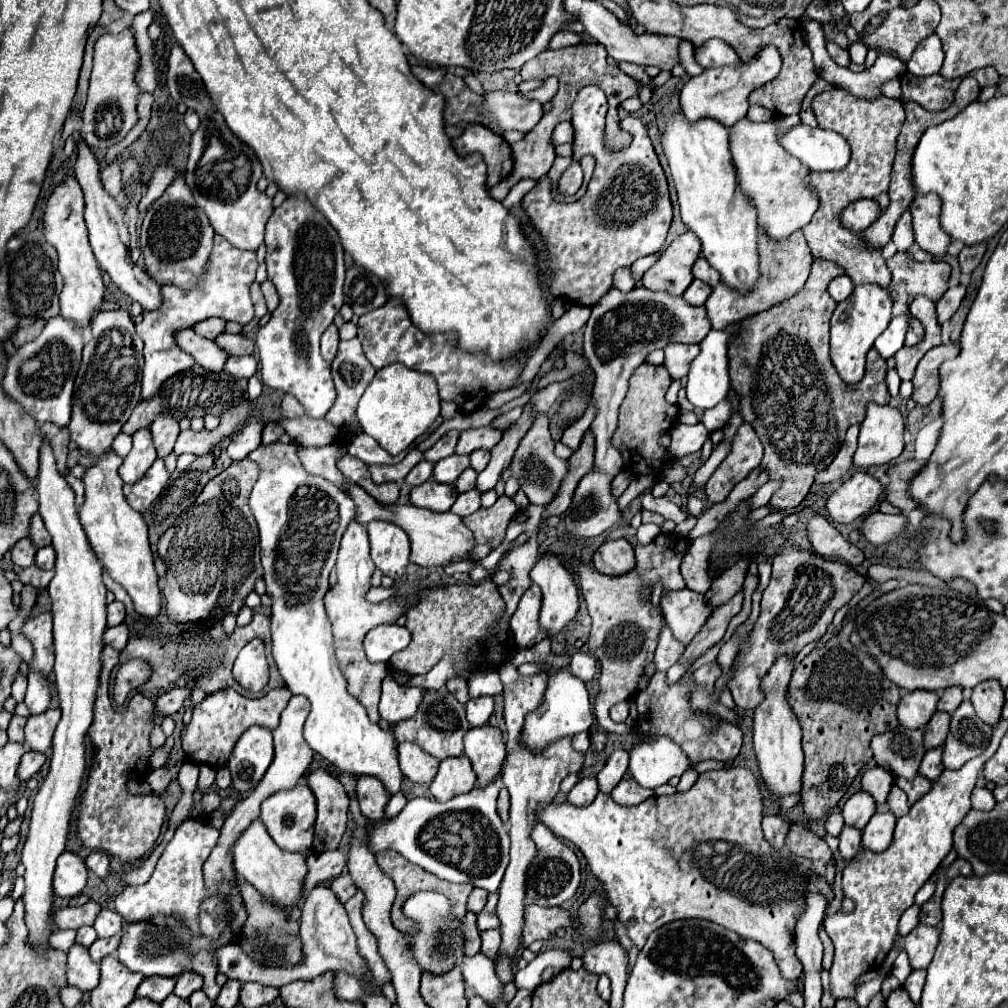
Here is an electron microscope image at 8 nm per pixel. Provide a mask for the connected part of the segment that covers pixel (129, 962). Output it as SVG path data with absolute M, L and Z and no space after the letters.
M157 917L155 921L141 921L139 925L127 925L127 931L121 939L121 945L117 949L117 959L133 973L141 973L145 977L149 975L163 975L173 977L179 971L197 971L203 975L203 991L211 1001L219 995L219 985L215 983L215 969L213 969L213 953L203 953L203 957L195 957L195 961L187 961L183 957L183 945L187 945L187 929L175 921L175 917Z

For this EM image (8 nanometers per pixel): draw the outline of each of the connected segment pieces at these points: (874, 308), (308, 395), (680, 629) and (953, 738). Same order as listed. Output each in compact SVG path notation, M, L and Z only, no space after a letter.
M865 283L857 285L853 293L837 305L831 317L831 361L839 377L847 383L857 383L865 373L865 355L873 341L887 329L891 321L891 299L885 287Z
M303 195L289 197L273 211L265 227L265 247L267 273L281 301L255 339L261 377L267 387L295 395L309 417L321 419L337 397L329 365L319 353L319 339L343 305L343 247L337 231Z
M691 589L665 591L661 595L661 613L671 627L677 641L687 645L709 617L709 609L703 605L703 595Z
M963 701L951 715L951 729L943 745L943 765L947 769L959 769L969 759L981 755L991 741L991 725L983 723L973 705Z

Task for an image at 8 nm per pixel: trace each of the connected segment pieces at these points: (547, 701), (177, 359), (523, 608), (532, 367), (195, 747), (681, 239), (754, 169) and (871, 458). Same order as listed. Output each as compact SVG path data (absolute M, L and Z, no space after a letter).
M557 671L549 675L549 683L547 683L547 691L543 697L543 703L525 719L525 727L527 735L523 735L523 741L531 747L531 749L543 749L547 743L557 741L559 737L565 735L577 735L581 731L589 731L595 723L595 713L593 707L589 703L589 695L587 695L587 687L585 683L567 673L567 671Z
M215 233L215 247L211 251L211 263L207 267L205 279L191 291L183 293L183 289L175 285L163 285L163 305L155 313L143 313L143 321L137 325L137 335L143 339L145 349L145 365L143 365L143 389L141 397L145 401L153 399L159 391L159 387L173 377L175 373L181 373L195 365L195 359L185 355L175 345L173 333L185 327L191 327L197 321L219 317L226 321L237 321L237 323L249 323L253 319L253 303L249 297L249 287L255 281L255 269L257 259L253 251L241 251L231 247L221 235Z
M529 587L523 593L517 611L509 621L515 645L519 649L529 649L543 639L543 633L539 633L539 625L537 625L539 609L541 609L541 589Z
M573 305L573 307L569 307L569 309L551 325L551 329L547 331L547 335L541 339L539 347L537 347L537 349L533 351L533 355L527 359L527 363L525 363L525 367L523 367L523 371L521 371L521 375L517 377L515 385L529 383L529 381L539 373L541 363L543 363L543 361L547 359L547 355L555 349L555 345L557 345L565 335L579 331L579 329L587 323L589 313L591 313L591 309L585 307L585 305Z
M287 687L271 689L259 699L247 699L239 695L235 689L221 689L213 695L207 695L201 705L193 709L191 723L187 725L187 731L183 733L183 751L193 763L205 763L215 769L223 767L229 761L229 755L239 741L239 737L251 727L259 725L269 731L275 731L279 725L279 715L287 707L291 699L291 691Z
M687 231L679 235L661 253L661 259L643 275L643 287L653 291L667 291L671 295L683 295L693 281L693 263L701 257L701 241L695 233Z
M798 114L779 117L767 123L739 121L731 129L731 155L739 175L741 191L747 195L751 207L757 211L757 223L773 241L785 241L791 233L803 229L819 209L819 195L807 183L811 169L793 159L779 143L781 135L801 122Z
M869 403L865 419L861 423L859 447L853 455L853 463L867 469L873 465L885 465L891 459L899 457L905 445L903 429L905 423L899 409Z

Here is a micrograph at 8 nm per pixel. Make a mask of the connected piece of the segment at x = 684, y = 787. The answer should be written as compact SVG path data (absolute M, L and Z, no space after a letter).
M693 769L687 770L681 777L676 787L678 792L684 792L690 789L698 779L699 773Z

